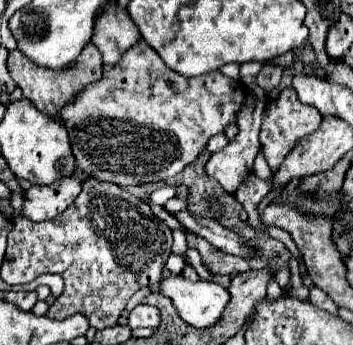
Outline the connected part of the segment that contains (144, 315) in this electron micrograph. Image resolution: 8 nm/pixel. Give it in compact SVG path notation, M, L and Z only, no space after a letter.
M137 305L131 313L129 313L129 327L137 329L137 327L157 327L161 323L161 315L159 309L153 305Z

